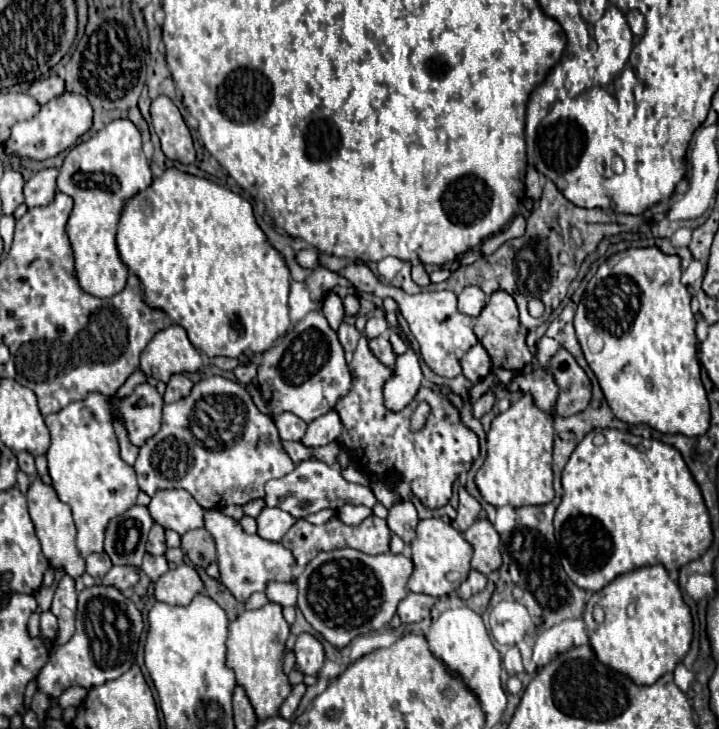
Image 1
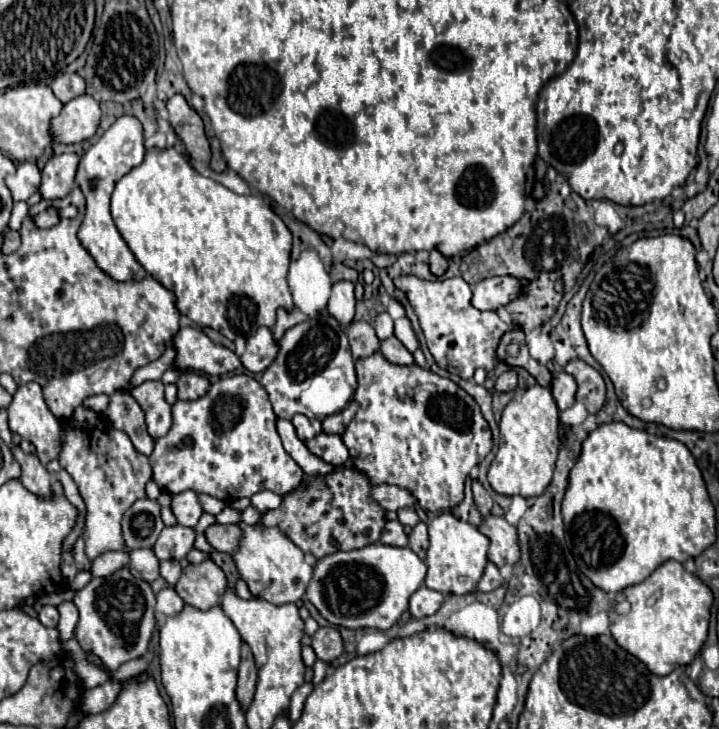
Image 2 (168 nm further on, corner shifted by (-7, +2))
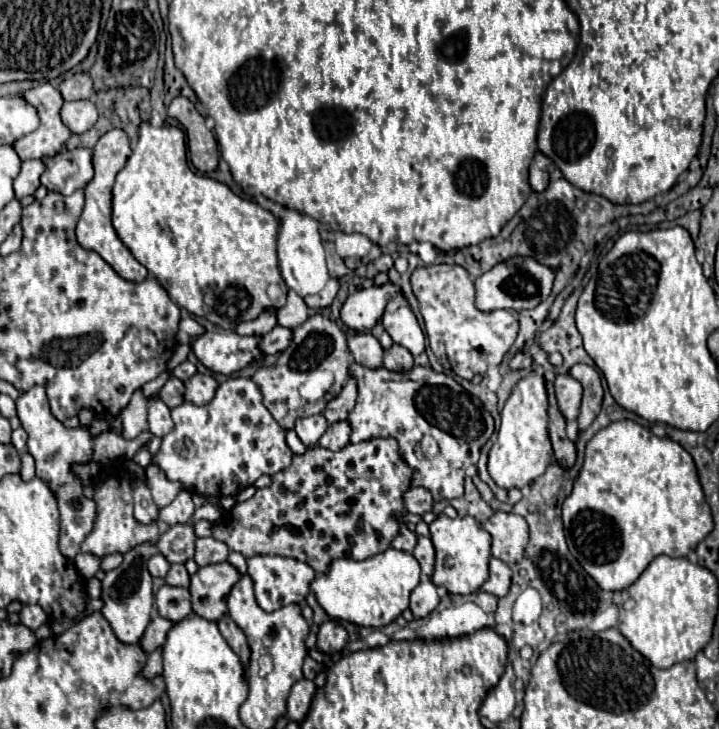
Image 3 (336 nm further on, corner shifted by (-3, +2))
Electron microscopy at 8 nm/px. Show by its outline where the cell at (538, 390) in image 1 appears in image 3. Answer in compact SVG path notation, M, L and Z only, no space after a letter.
M557 375L555 377L555 395L559 403L559 411L567 421L573 421L579 415L579 403L581 403L581 383L571 379L571 375Z

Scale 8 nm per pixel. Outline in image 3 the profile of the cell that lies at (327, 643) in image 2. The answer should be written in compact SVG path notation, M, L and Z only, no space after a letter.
M331 619L319 627L317 649L321 649L323 653L335 655L345 647L345 643L347 643L347 629L339 621Z

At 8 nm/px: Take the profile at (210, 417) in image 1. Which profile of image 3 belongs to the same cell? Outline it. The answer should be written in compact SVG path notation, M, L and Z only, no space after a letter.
M231 377L219 385L211 403L203 407L183 403L171 409L171 417L175 421L175 429L163 437L163 445L159 453L153 457L153 463L157 463L165 471L169 481L177 481L185 489L191 489L199 495L207 497L237 495L247 485L253 485L255 479L259 479L261 475L275 475L277 471L285 469L291 463L293 451L285 443L285 429L281 429L275 423L273 415L261 401L259 387L251 379Z

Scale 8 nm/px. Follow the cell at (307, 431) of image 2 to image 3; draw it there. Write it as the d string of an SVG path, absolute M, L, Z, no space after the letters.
M323 413L319 415L311 415L311 417L303 417L295 423L295 431L299 435L299 439L307 445L307 447L313 447L317 445L319 437L325 433L325 429L329 427L327 419L323 419Z

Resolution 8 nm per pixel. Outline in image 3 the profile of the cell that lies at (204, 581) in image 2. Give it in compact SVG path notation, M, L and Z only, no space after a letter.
M227 561L201 567L189 583L193 611L203 619L219 621L227 611L227 595L239 579L241 573Z

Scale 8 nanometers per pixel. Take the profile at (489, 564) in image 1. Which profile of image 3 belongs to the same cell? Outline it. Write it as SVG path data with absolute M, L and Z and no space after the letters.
M495 511L493 517L483 523L483 527L493 537L493 545L491 545L493 557L509 565L515 565L523 559L529 539L529 527L521 515Z

